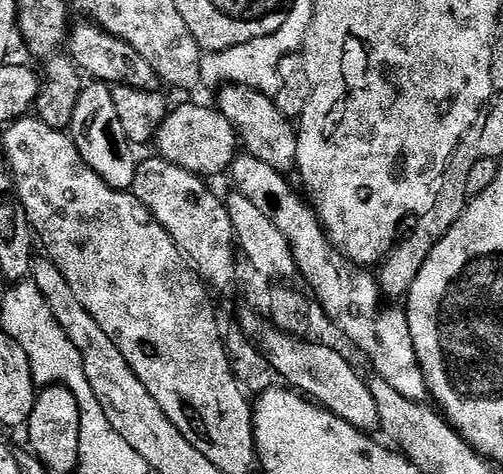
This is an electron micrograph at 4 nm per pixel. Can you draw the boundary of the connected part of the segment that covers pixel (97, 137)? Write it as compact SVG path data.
M90 82L82 89L75 116L77 123L82 123L82 133L76 136L78 149L86 160L86 165L95 172L110 188L130 190L135 187L140 176L139 161L134 161L135 145L130 143L120 120L120 110L116 110L114 93L111 85L101 82Z

